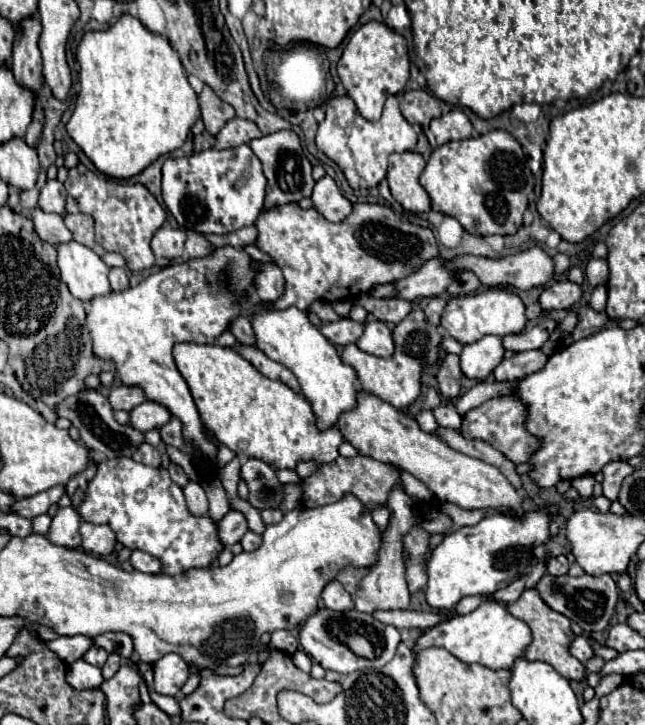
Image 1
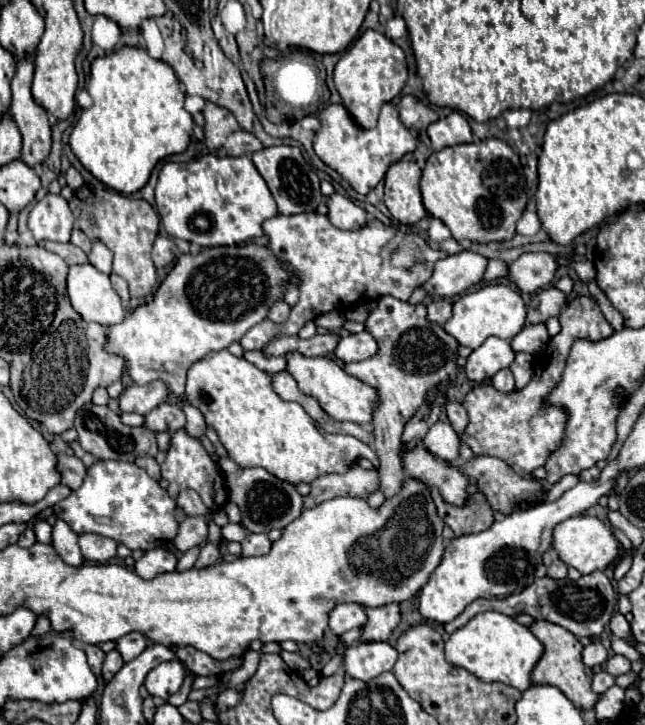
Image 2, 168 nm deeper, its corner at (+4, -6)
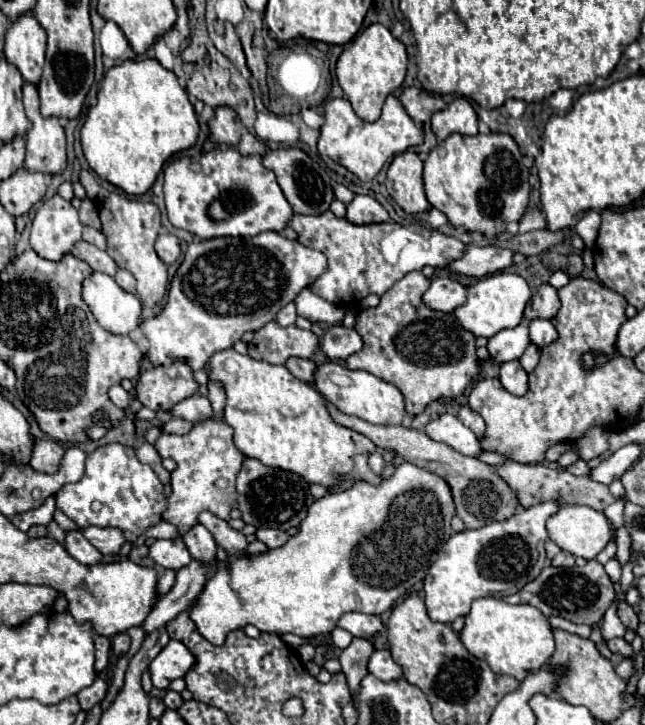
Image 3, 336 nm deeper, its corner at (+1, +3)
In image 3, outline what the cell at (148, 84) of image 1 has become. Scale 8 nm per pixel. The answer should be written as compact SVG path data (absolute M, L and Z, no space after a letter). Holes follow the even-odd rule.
M143 58L141 62L125 60L123 64L117 64L105 72L103 82L99 84L97 104L89 108L81 128L81 146L85 160L89 162L91 170L99 174L99 178L111 182L127 194L143 194L153 186L165 160L175 152L191 148L197 140L197 134L199 124L193 104L189 102L189 96L179 84L177 76L163 68L155 58Z

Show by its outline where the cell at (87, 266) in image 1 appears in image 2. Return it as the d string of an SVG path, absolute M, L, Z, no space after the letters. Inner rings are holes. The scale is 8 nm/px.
M74 265L68 273L68 295L72 307L84 321L94 321L104 327L124 319L126 309L110 285L108 275L92 265Z

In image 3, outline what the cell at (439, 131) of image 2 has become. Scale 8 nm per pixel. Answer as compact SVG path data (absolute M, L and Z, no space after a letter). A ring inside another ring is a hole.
M455 98L447 110L435 112L431 118L431 128L439 142L443 142L449 134L477 134L477 114L469 100Z

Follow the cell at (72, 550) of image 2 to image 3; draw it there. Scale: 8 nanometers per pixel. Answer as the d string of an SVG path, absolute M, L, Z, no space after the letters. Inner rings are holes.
M69 530L67 536L65 536L63 546L81 564L89 564L91 566L91 564L97 564L101 560L101 552L97 552L97 548L93 548L89 544L89 540L83 536L81 530Z

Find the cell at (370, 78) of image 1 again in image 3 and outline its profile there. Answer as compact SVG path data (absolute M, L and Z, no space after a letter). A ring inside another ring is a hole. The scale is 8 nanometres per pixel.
M371 24L361 34L357 34L357 38L353 38L345 46L335 68L339 86L353 104L355 114L365 122L373 122L381 116L381 106L385 98L403 84L405 72L407 72L405 46L383 24Z

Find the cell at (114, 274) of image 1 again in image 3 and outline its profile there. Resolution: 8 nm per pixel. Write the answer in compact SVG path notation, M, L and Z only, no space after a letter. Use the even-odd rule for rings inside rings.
M119 270L115 274L115 282L127 292L135 292L135 276L129 270Z

